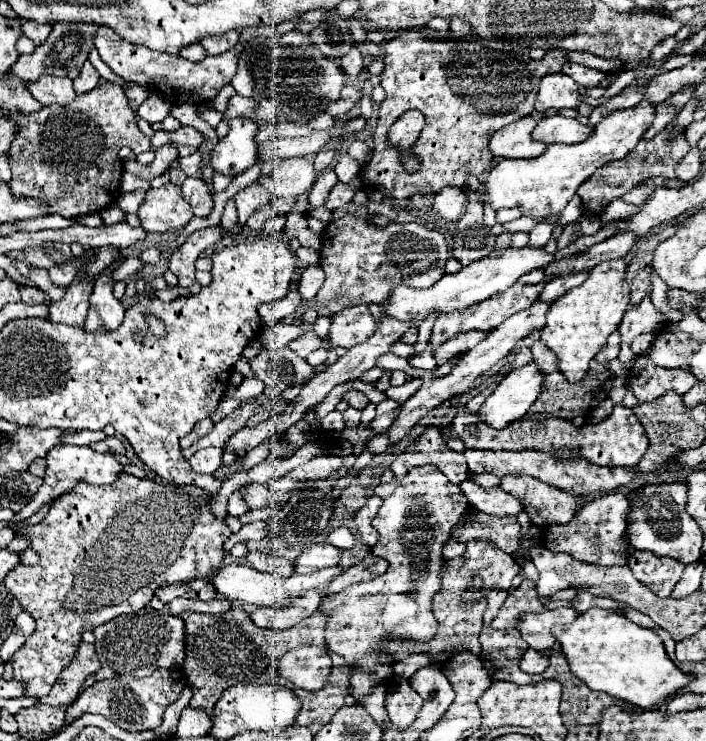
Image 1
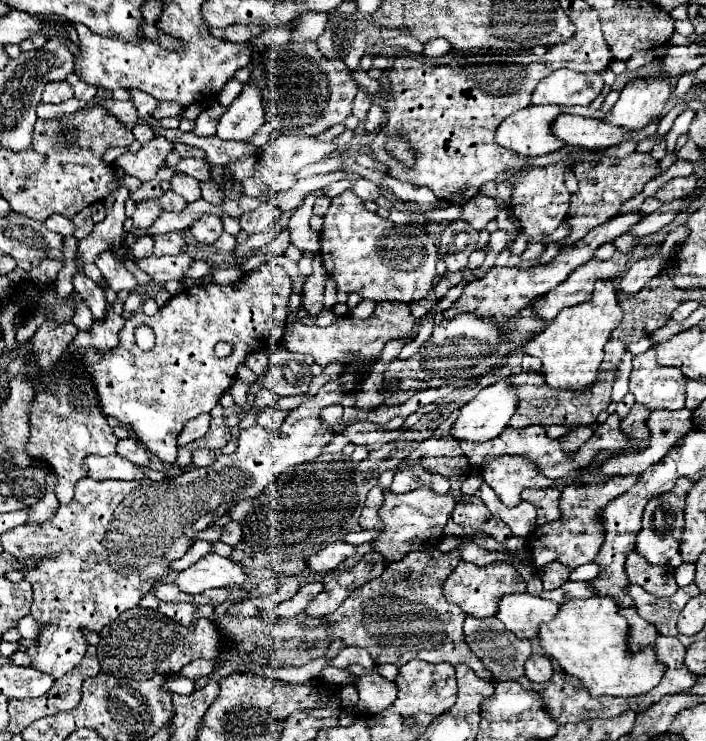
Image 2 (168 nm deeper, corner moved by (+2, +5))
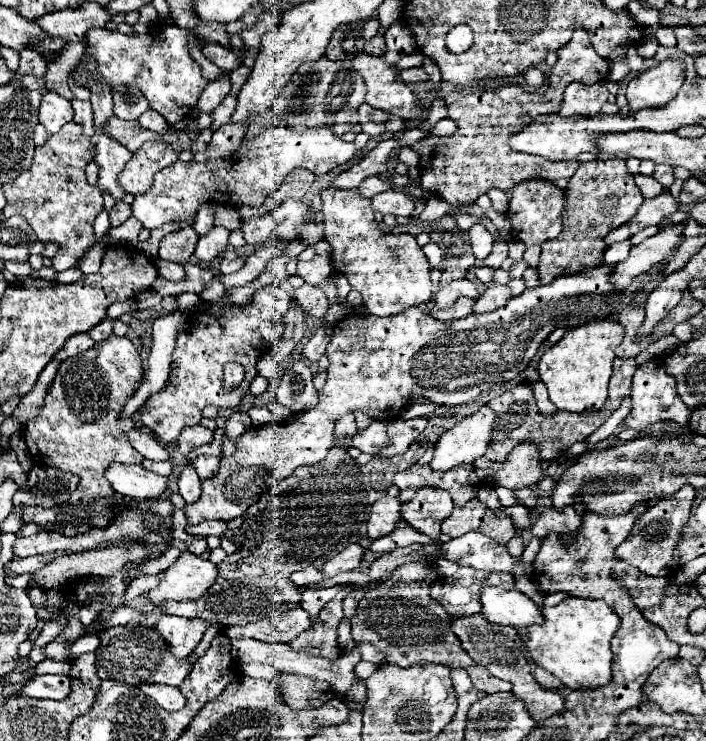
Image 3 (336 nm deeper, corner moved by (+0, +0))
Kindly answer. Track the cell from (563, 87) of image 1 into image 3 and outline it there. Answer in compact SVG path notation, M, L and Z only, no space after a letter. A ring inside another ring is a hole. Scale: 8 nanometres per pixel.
M603 81L595 83L595 85L571 83L565 89L561 115L593 117L593 115L597 115L601 111L607 97L609 97L609 93L607 93L607 87L605 87Z

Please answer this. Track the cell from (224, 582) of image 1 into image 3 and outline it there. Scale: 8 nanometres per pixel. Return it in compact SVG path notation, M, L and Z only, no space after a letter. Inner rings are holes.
M183 551L175 563L171 563L155 589L143 593L153 605L165 601L191 601L201 597L217 581L217 565L201 559L189 551Z

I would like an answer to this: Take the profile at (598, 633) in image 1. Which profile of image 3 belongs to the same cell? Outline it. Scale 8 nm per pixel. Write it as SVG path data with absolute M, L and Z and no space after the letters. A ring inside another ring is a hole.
M567 597L555 607L541 607L541 615L545 623L529 625L527 629L525 647L533 663L559 677L569 689L607 685L611 681L613 659L609 643L619 629L617 613L613 613L605 601Z

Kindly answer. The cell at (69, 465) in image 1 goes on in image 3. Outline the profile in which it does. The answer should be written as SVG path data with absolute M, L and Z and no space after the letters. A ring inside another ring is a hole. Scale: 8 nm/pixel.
M113 463L105 471L105 477L117 493L135 499L157 499L167 491L167 477L155 475L141 465Z

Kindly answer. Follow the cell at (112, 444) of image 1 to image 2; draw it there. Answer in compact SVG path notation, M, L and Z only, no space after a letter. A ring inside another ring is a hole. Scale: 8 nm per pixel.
M123 438L117 442L117 448L115 448L117 454L129 458L133 464L141 464L141 466L149 466L149 452L137 444L137 440L131 440L131 438Z

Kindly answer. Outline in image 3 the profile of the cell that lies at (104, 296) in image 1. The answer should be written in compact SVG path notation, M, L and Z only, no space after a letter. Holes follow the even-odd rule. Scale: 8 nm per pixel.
M117 335L95 343L95 347L59 365L39 415L25 425L23 439L37 465L57 467L81 477L69 503L111 497L115 491L109 481L105 481L105 467L111 463L143 463L145 457L139 455L127 439L129 431L135 427L135 421L121 417L125 403L137 393L143 377L145 369L137 347L127 337Z

